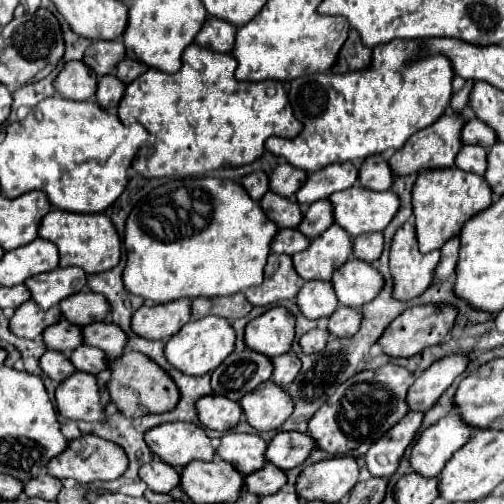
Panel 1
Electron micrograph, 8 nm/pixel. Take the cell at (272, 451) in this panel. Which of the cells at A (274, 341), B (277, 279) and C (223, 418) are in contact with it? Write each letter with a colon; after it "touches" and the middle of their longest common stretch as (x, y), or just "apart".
A: apart
B: apart
C: apart

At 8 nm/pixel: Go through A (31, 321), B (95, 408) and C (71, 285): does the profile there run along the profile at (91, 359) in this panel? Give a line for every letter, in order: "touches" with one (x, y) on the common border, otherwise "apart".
A: apart
B: touches (85, 372)
C: apart

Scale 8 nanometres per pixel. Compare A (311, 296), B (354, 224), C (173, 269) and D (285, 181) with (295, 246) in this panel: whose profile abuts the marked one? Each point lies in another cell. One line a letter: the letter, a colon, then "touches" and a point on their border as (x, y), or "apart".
A: apart
B: apart
C: touches (272, 240)
D: apart

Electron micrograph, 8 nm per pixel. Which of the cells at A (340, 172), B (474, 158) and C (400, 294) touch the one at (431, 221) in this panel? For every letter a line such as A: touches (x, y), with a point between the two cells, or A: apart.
A: apart
B: touches (468, 171)
C: touches (417, 242)

